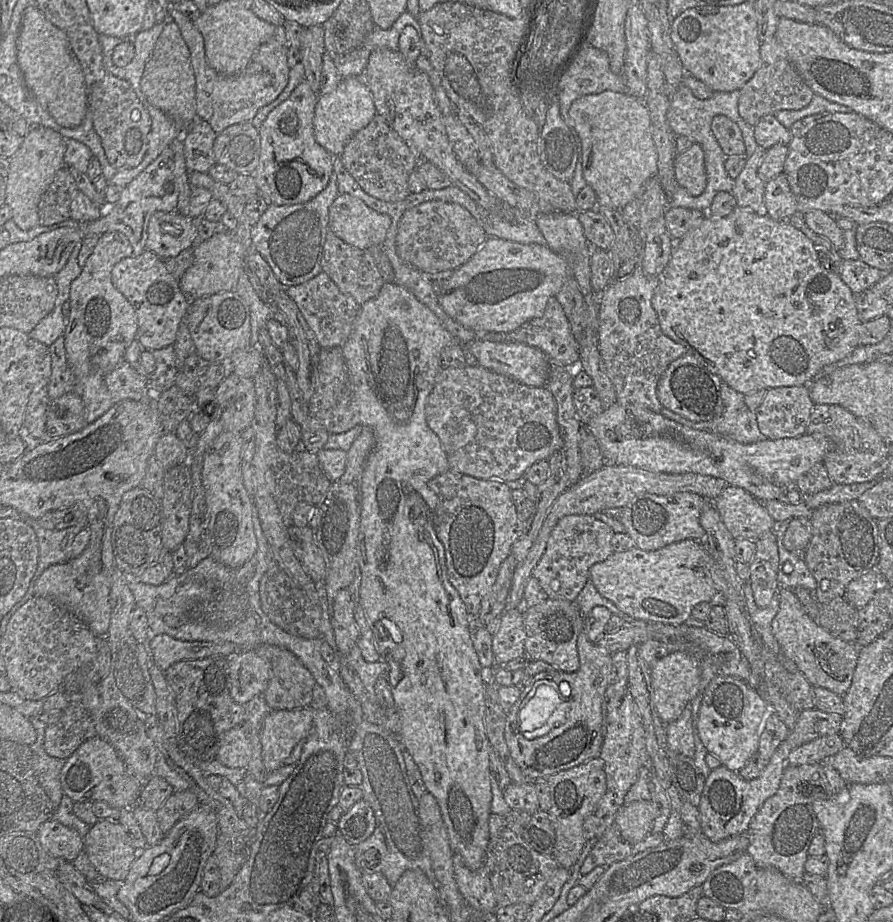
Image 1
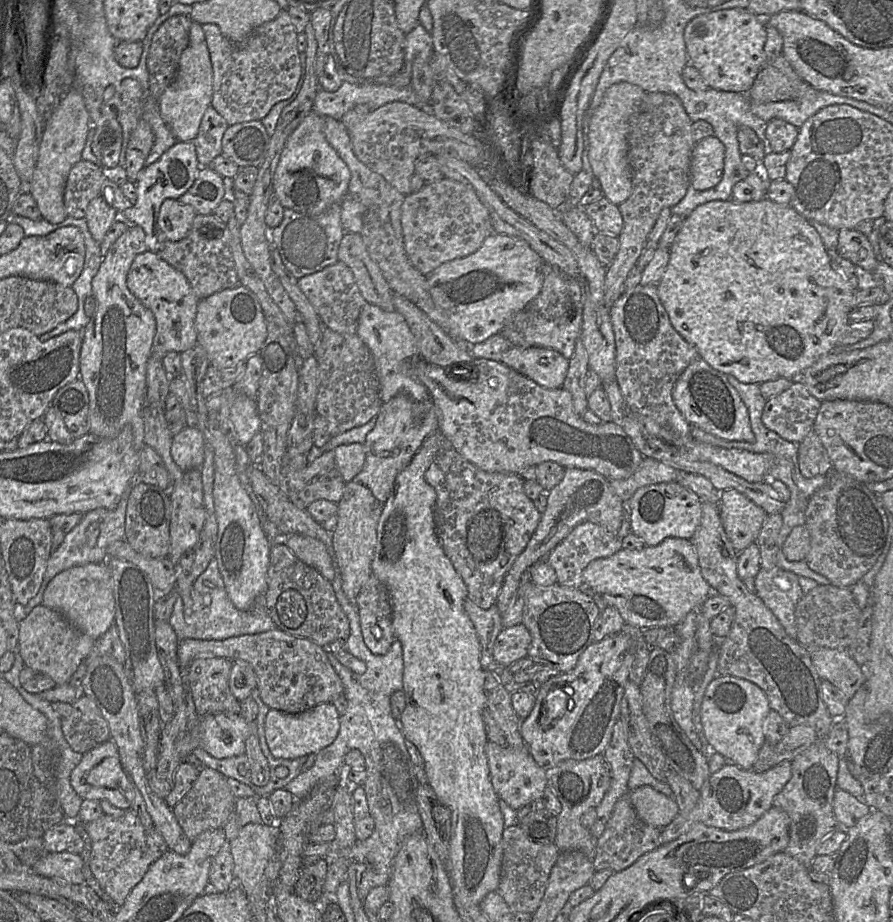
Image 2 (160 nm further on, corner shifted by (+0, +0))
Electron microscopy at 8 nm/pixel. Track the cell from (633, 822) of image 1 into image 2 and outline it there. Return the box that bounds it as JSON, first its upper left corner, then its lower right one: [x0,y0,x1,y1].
[630,785,679,828]

